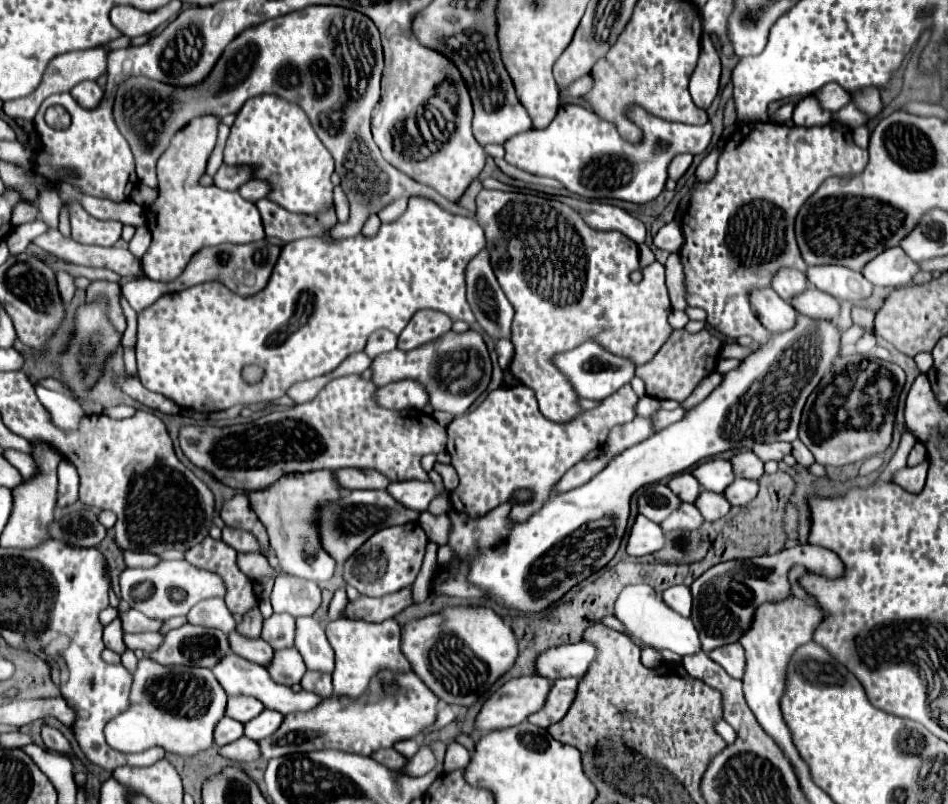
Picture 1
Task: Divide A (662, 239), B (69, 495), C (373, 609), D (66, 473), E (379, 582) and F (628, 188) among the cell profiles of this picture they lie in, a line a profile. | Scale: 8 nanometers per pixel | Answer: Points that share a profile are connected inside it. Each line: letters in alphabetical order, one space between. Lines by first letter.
A
B D
C
E
F

